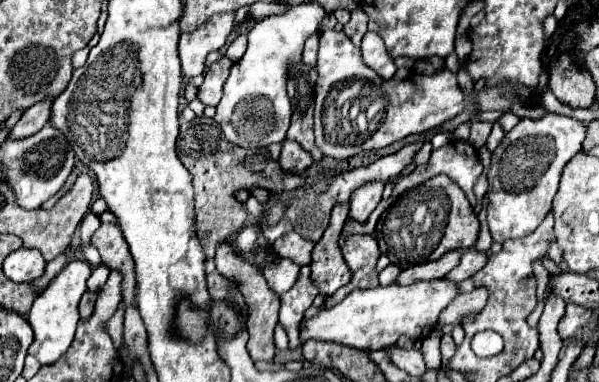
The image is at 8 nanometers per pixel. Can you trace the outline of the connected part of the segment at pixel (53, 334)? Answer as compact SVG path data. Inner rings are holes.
M73 260L69 262L51 282L49 286L37 296L37 300L33 302L31 310L27 312L27 320L35 332L35 340L29 346L29 354L35 356L41 366L53 364L57 362L71 346L75 330L77 330L77 322L79 322L79 312L77 312L77 304L81 300L81 296L85 294L87 286L87 278L91 276L91 266L85 260Z

